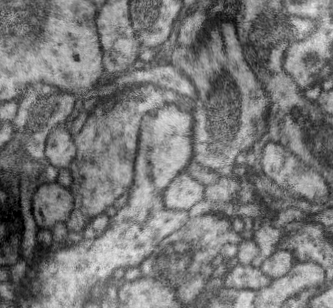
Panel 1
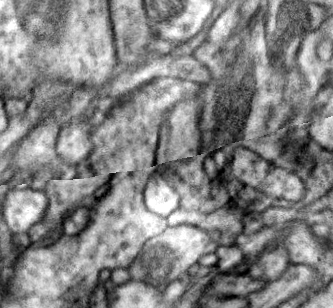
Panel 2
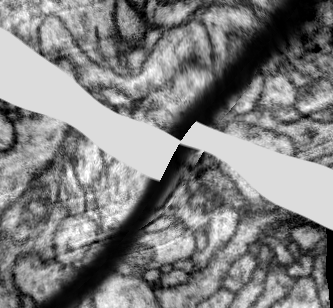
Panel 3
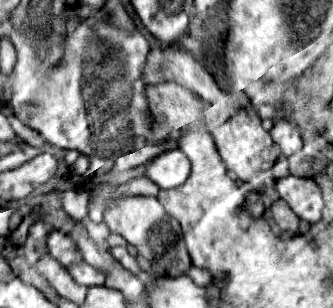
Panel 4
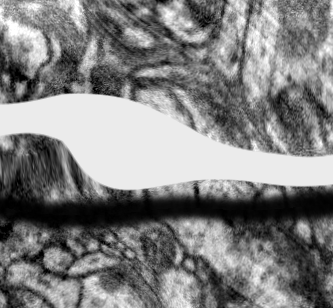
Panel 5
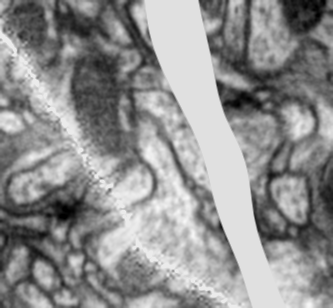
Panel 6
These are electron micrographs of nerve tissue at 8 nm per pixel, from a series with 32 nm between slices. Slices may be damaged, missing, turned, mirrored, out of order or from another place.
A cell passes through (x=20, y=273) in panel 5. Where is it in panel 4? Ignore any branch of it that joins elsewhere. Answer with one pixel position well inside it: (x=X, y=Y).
(x=50, y=268)

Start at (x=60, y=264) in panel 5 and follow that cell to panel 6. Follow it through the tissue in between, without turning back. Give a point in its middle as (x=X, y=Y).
(x=45, y=274)

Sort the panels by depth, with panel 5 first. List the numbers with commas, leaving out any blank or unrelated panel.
5, 1, 2, 6, 4, 3

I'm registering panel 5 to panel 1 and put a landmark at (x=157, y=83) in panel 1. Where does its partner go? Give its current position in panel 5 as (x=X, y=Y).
(x=182, y=80)

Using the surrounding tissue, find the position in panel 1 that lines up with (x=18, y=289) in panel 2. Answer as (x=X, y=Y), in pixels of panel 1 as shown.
(x=39, y=292)

